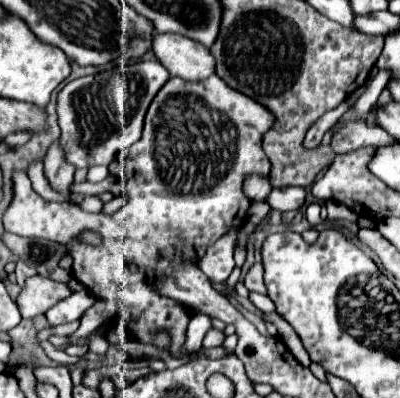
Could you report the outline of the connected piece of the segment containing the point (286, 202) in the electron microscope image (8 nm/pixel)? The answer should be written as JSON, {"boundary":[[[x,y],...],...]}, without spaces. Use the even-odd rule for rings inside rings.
{"boundary":[[[293,186],[273,188],[271,194],[267,196],[267,204],[273,210],[281,210],[281,212],[299,210],[305,204],[305,196],[307,196],[307,192],[303,188],[293,188]]]}

